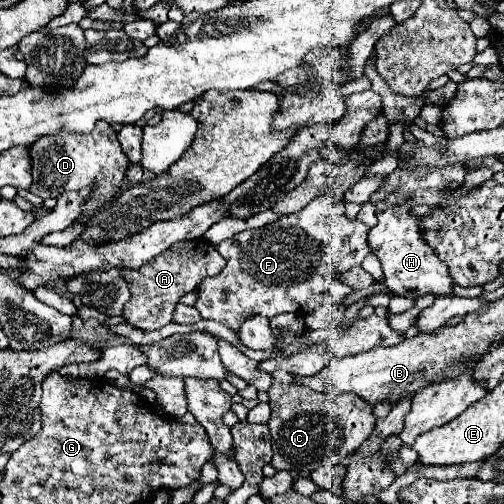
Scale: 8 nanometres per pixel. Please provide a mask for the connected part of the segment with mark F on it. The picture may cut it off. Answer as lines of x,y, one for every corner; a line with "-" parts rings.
318,196
308,206
296,214
282,216
262,228
252,228
234,234
232,238
220,242
216,248
224,256
226,266
220,274
204,278
198,286
198,300
194,308
206,320
216,320
226,324
230,330
238,332
240,324
250,316
274,318
282,312
306,314
306,310
318,308
322,302
338,302
342,292
334,292
338,286
338,274
344,274
352,266
360,266
364,256
370,252
366,242
368,230
358,220
348,220
344,214
344,202
334,196

